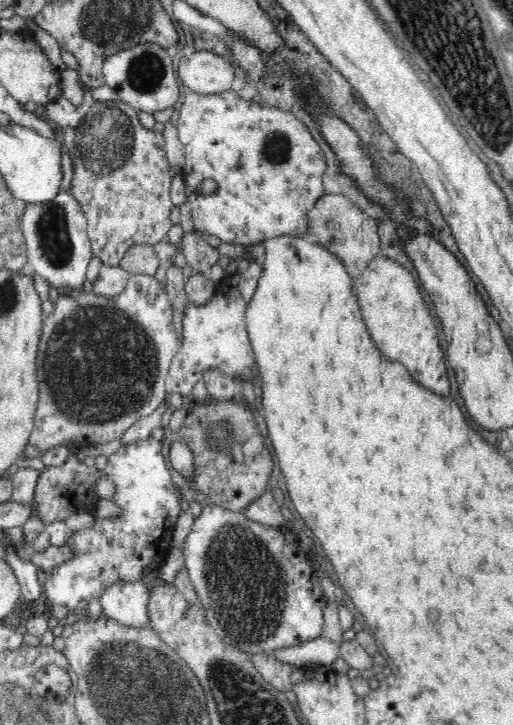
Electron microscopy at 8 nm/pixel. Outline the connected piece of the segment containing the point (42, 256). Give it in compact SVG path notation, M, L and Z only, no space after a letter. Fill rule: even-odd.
M60 189L48 202L27 203L22 216L23 238L27 246L28 269L45 278L50 287L80 289L86 278L92 249L87 233L87 219L71 191Z

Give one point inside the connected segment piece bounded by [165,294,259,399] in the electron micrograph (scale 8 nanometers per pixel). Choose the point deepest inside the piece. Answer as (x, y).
(213, 336)

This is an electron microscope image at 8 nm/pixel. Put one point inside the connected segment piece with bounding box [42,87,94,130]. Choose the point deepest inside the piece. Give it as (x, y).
(61, 112)

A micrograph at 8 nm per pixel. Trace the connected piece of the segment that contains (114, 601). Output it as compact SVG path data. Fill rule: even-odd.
M118 580L104 588L99 601L106 617L126 626L147 629L148 594L149 586L144 587L142 581Z

